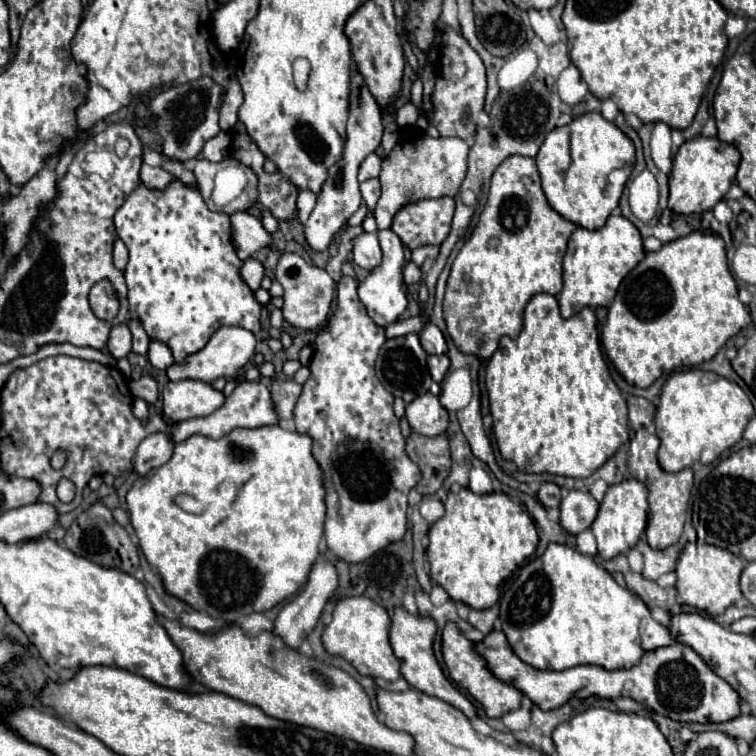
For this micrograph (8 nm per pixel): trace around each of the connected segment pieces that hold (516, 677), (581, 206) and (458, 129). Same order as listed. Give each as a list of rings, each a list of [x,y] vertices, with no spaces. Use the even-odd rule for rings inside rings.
[[[492,631],[476,645],[480,655],[488,661],[488,669],[504,683],[514,685],[522,693],[526,693],[540,709],[558,709],[564,701],[572,697],[602,697],[602,699],[618,699],[632,697],[634,701],[650,707],[654,713],[670,717],[680,723],[724,723],[742,715],[740,711],[740,695],[728,685],[722,677],[718,677],[704,659],[684,643],[672,643],[668,647],[658,647],[654,651],[644,653],[642,661],[630,669],[606,671],[598,665],[576,665],[564,671],[540,671],[520,661],[518,655],[508,645],[508,639],[502,631]]]
[[[584,113],[572,119],[568,127],[552,129],[536,155],[542,189],[552,209],[586,229],[600,229],[612,209],[618,207],[634,163],[634,143],[616,127],[614,121],[604,119],[600,113]]]
[[[442,25],[440,33],[442,41],[442,57],[440,57],[440,69],[436,73],[436,87],[430,95],[432,111],[430,111],[430,125],[438,129],[442,137],[460,137],[466,139],[470,133],[476,131],[478,113],[484,107],[484,95],[486,95],[486,69],[480,61],[480,55],[464,41],[464,35],[450,27]]]

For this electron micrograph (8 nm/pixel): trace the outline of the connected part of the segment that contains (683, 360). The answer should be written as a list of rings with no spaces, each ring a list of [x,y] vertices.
[[[712,231],[690,233],[662,245],[660,251],[646,253],[644,261],[624,277],[612,305],[608,307],[601,343],[618,373],[630,385],[650,387],[662,373],[670,373],[682,365],[696,367],[710,361],[730,337],[744,329],[752,319],[744,303],[738,301],[738,287],[728,269],[722,237]]]

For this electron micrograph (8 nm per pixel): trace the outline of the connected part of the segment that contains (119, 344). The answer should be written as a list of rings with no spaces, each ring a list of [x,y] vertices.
[[[114,325],[110,331],[110,339],[108,339],[108,351],[114,359],[122,359],[130,353],[132,349],[132,335],[128,325]]]

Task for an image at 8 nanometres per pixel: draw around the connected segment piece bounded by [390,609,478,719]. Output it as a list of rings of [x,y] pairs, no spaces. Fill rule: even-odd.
[[[394,609],[392,613],[392,627],[390,627],[390,643],[392,643],[392,649],[394,649],[394,655],[398,659],[402,659],[402,675],[404,679],[424,691],[426,695],[432,695],[432,697],[438,697],[450,705],[454,705],[456,709],[460,709],[468,719],[476,719],[478,713],[476,713],[476,707],[474,703],[462,695],[448,679],[446,675],[442,673],[442,667],[434,655],[434,637],[436,637],[436,623],[428,617],[420,617],[420,615],[410,615],[408,611],[404,609]]]

